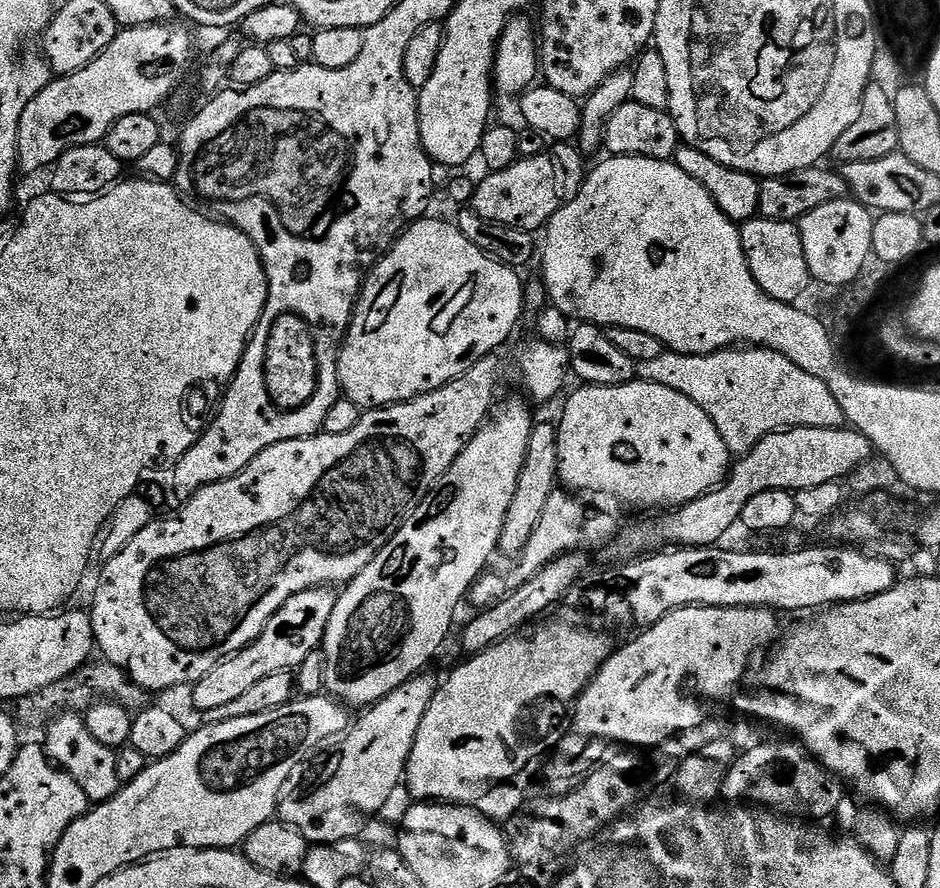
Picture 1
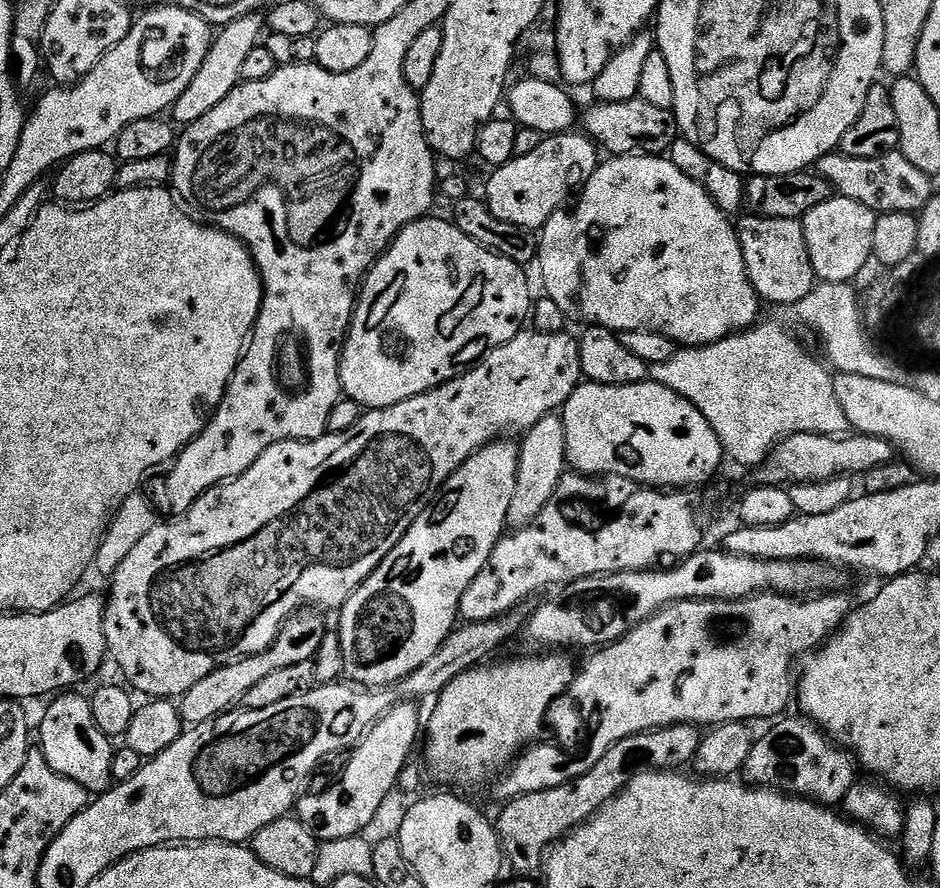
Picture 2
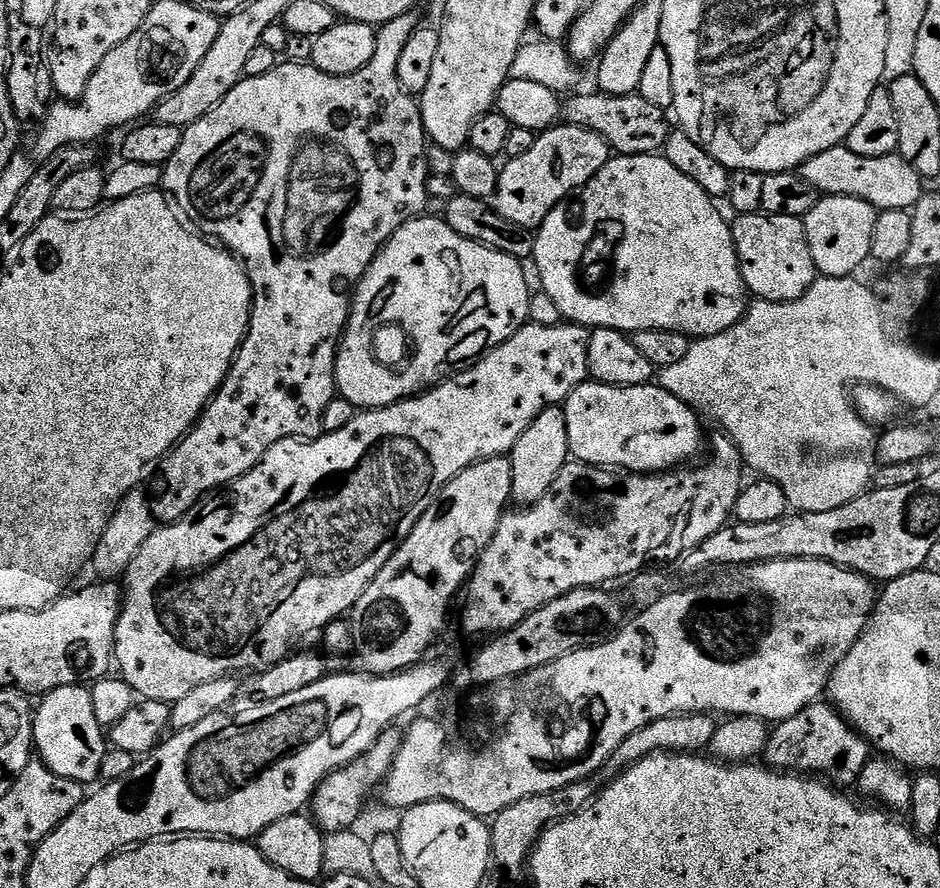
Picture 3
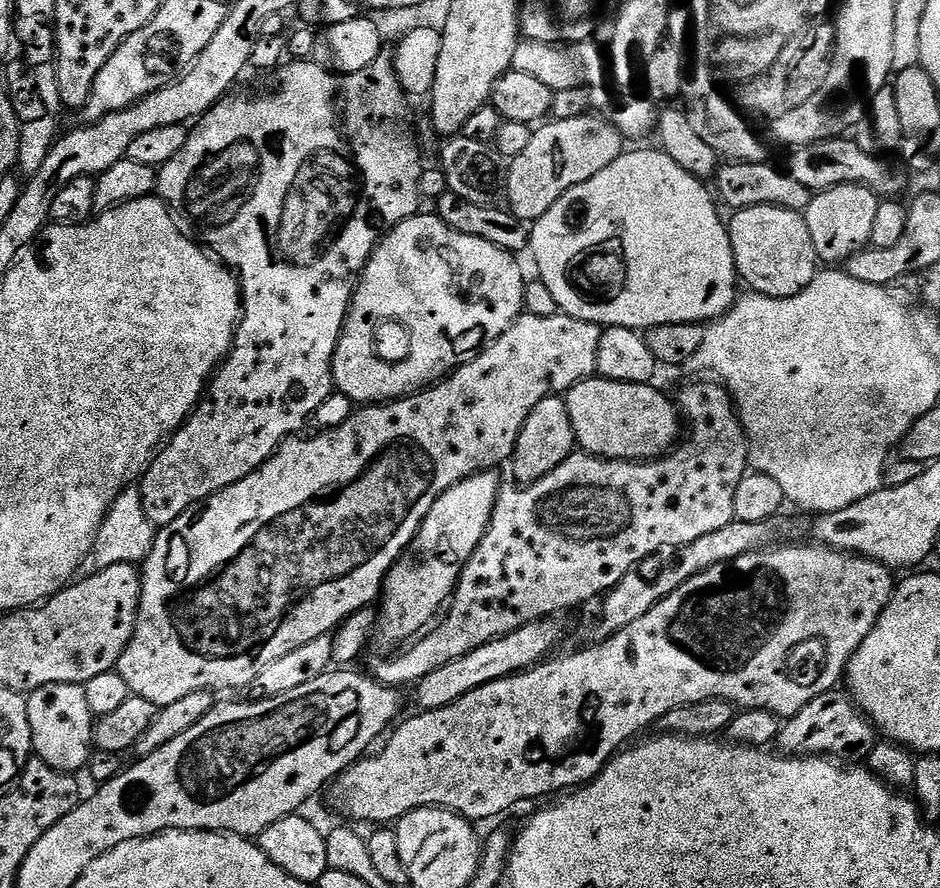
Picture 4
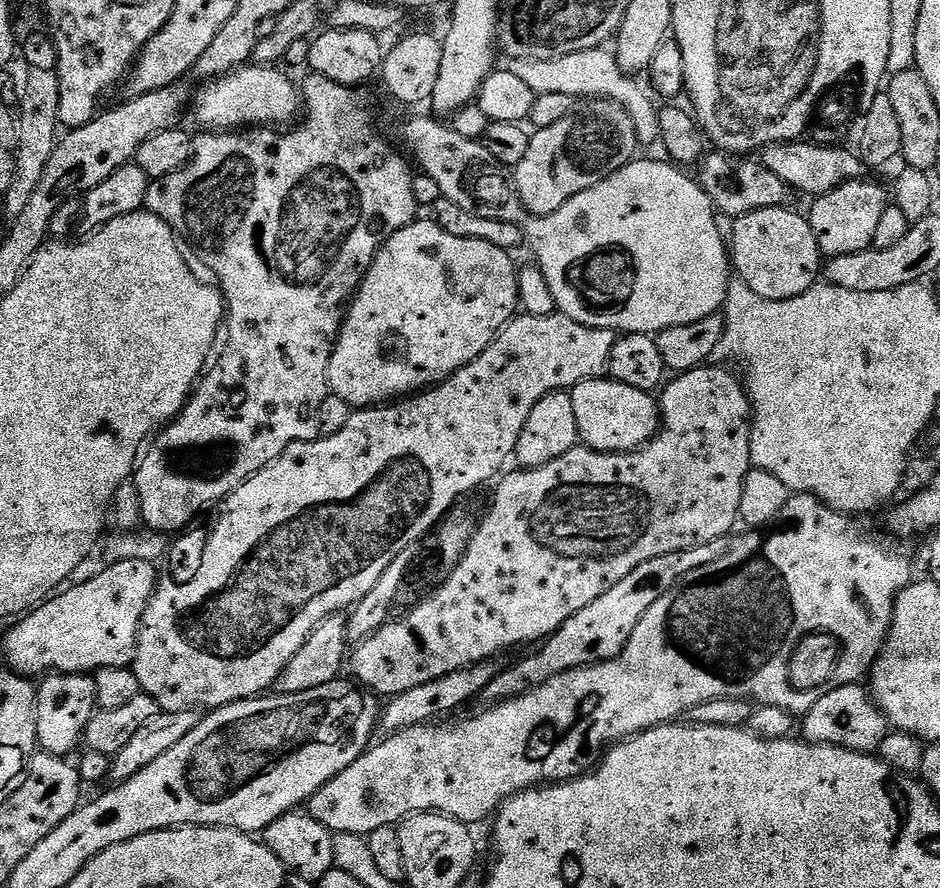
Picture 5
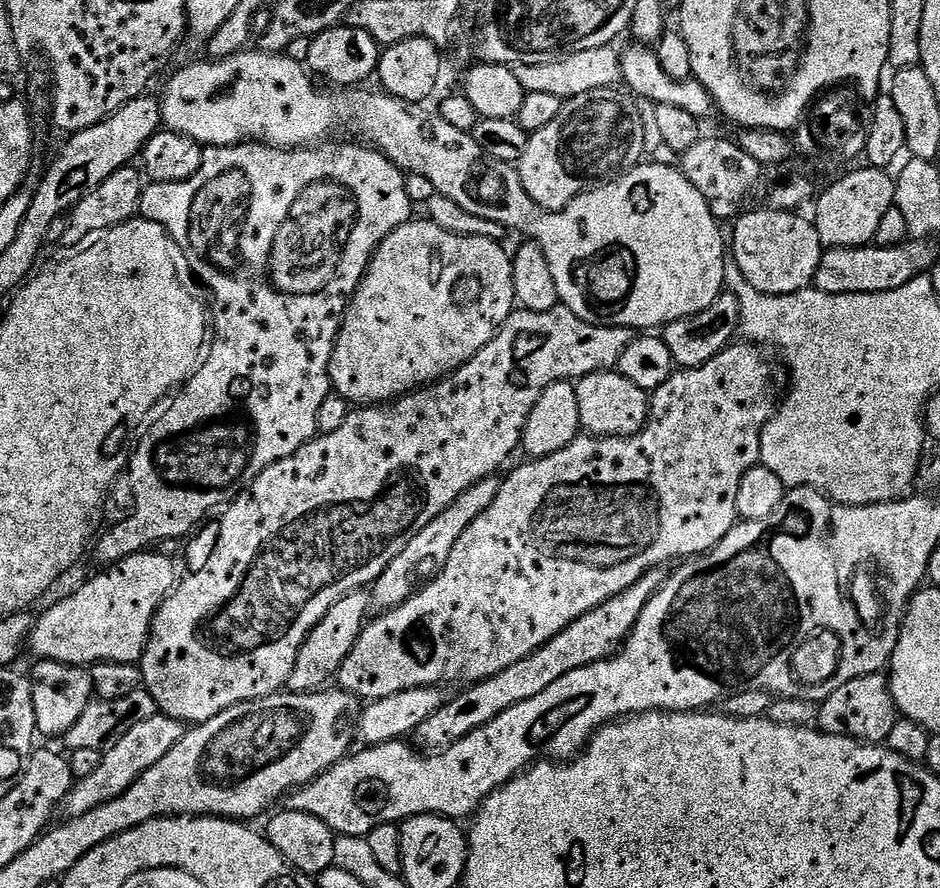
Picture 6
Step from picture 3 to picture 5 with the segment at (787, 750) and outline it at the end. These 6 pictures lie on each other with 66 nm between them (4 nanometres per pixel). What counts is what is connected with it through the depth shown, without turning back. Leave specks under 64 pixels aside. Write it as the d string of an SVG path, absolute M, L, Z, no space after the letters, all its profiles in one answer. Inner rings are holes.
M860 682L825 692L809 712L803 713L802 728L803 724L802 736L809 744L839 744L842 748L869 754L879 753L882 738L890 731L884 711L872 699L871 691Z

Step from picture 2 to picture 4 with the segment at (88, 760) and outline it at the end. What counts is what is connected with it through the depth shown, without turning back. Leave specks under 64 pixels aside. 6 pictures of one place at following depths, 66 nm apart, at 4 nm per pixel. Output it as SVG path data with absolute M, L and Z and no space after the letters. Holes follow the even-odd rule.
M51 684L27 697L33 753L55 772L76 774L87 769L94 751L94 717L83 684Z

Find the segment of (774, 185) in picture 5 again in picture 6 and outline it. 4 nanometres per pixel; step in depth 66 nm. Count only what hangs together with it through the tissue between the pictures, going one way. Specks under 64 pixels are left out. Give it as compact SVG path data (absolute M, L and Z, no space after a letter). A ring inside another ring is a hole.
M705 135L694 142L690 150L679 153L678 160L681 174L694 190L698 190L698 194L702 194L702 198L706 198L706 206L710 206L717 222L735 221L742 212L740 203L760 184L762 166L754 162L754 158L750 158L735 139L723 140L720 136Z

